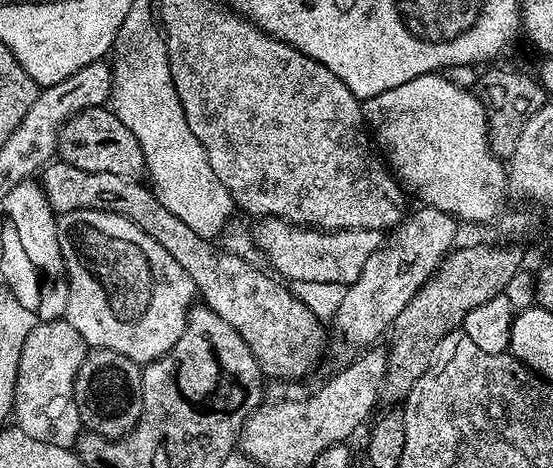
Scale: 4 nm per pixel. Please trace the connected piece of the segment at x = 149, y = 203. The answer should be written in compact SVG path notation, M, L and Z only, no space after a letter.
M62 162L48 163L42 169L42 176L41 187L47 196L47 201L51 204L52 212L62 214L78 208L112 212L118 216L129 218L129 222L141 226L141 230L145 230L145 234L149 234L149 238L161 242L161 246L165 246L165 250L169 250L169 254L173 254L173 258L177 258L181 270L185 270L185 274L189 274L189 278L195 283L195 291L201 297L202 303L215 311L221 318L225 318L225 322L229 322L229 326L233 326L233 330L237 330L241 334L241 338L249 346L249 350L253 350L253 358L257 358L264 377L284 376L287 380L299 380L302 376L309 375L318 366L319 359L323 356L323 343L327 340L322 326L319 325L322 324L320 317L315 316L309 310L309 306L302 304L298 295L292 289L290 292L287 289L290 287L282 279L272 275L270 271L267 271L268 273L262 272L257 265L250 264L249 261L242 260L239 256L234 256L234 254L239 255L234 251L231 251L232 253L219 252L215 242L189 230L189 226L185 226L185 222L181 222L181 218L177 218L177 214L173 214L173 210L166 208L155 197L154 191L146 183L121 174L77 170L77 166Z

